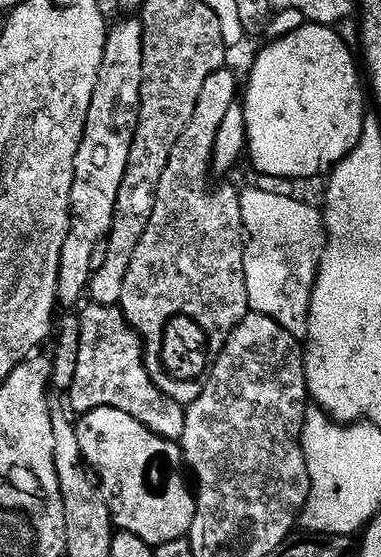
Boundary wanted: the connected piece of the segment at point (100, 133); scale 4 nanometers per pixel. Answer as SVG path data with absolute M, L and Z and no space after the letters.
M139 18L127 19L131 20L117 25L116 28L114 25L108 31L97 90L93 94L93 102L87 115L87 129L83 135L75 163L75 181L71 195L71 229L63 247L63 263L59 270L59 295L57 297L58 303L62 307L64 304L67 310L74 309L71 307L82 296L85 296L91 287L91 277L97 267L97 257L108 239L111 223L115 217L115 207L121 190L121 182L127 173L129 154L133 146L135 131L139 125L139 103L141 102L141 86L143 85L143 21Z

